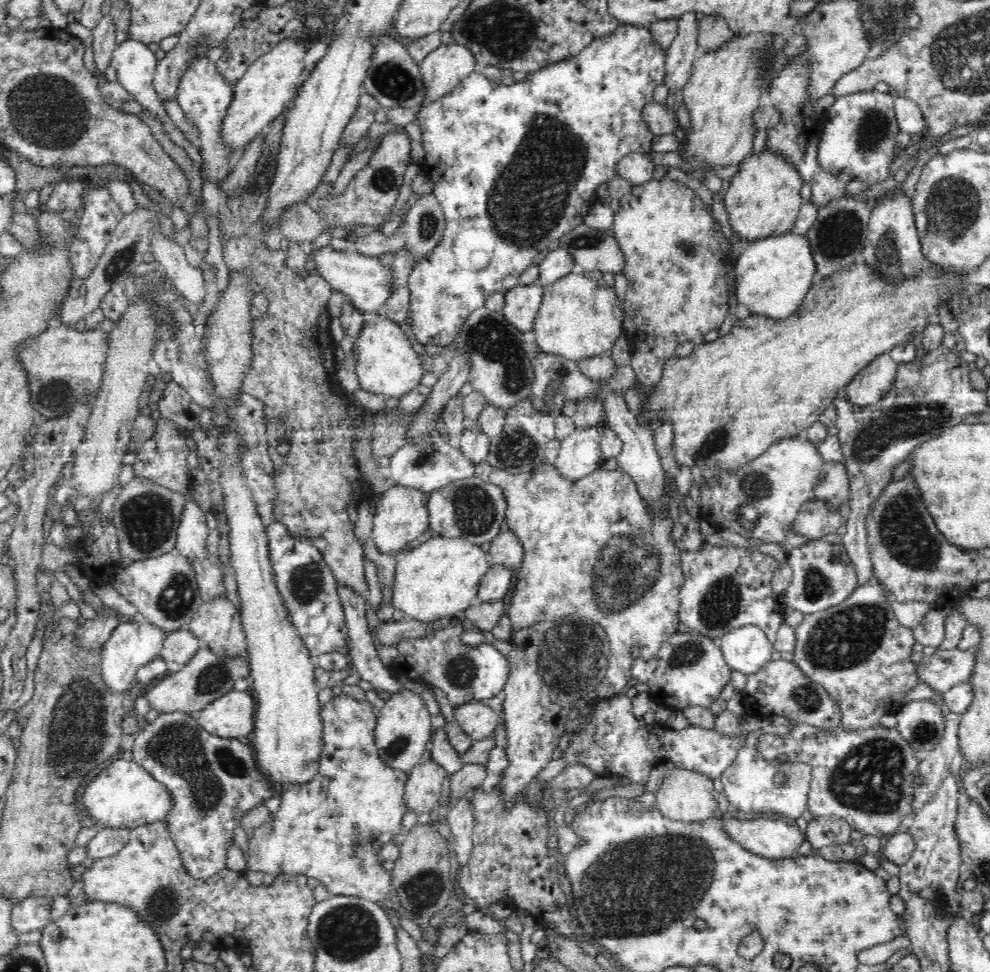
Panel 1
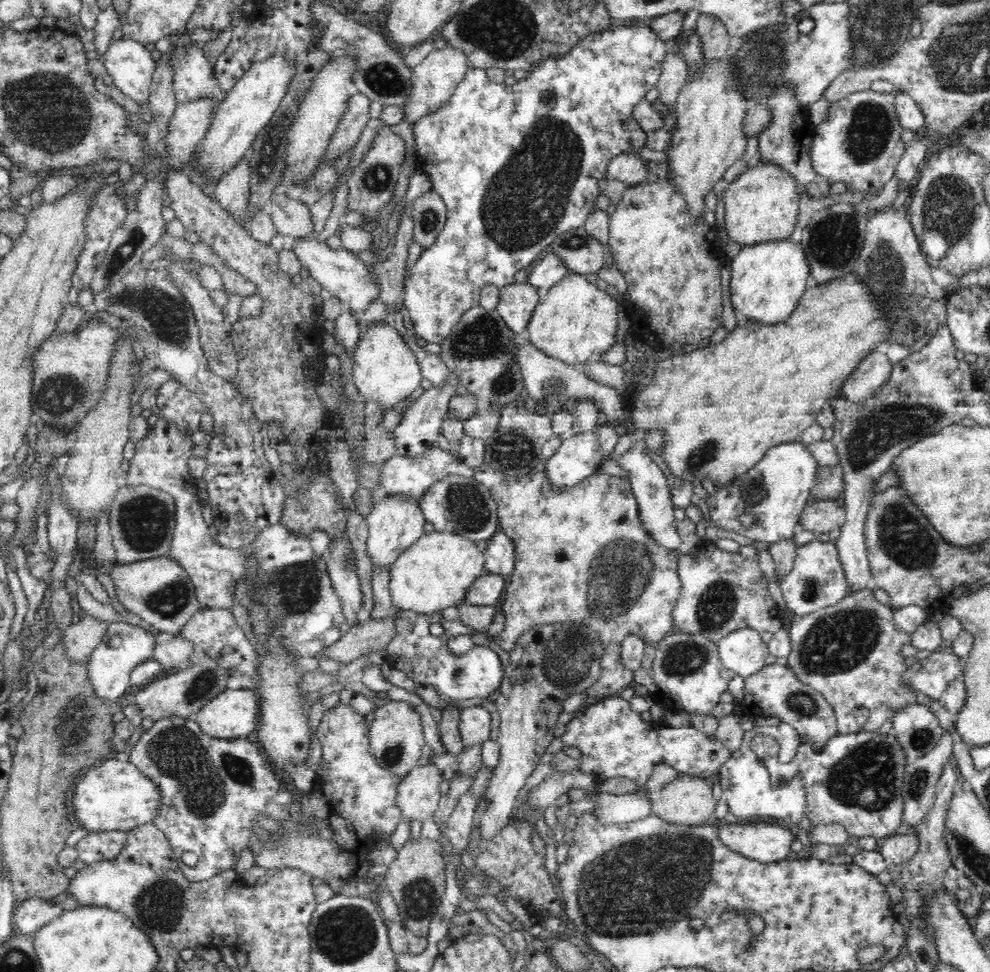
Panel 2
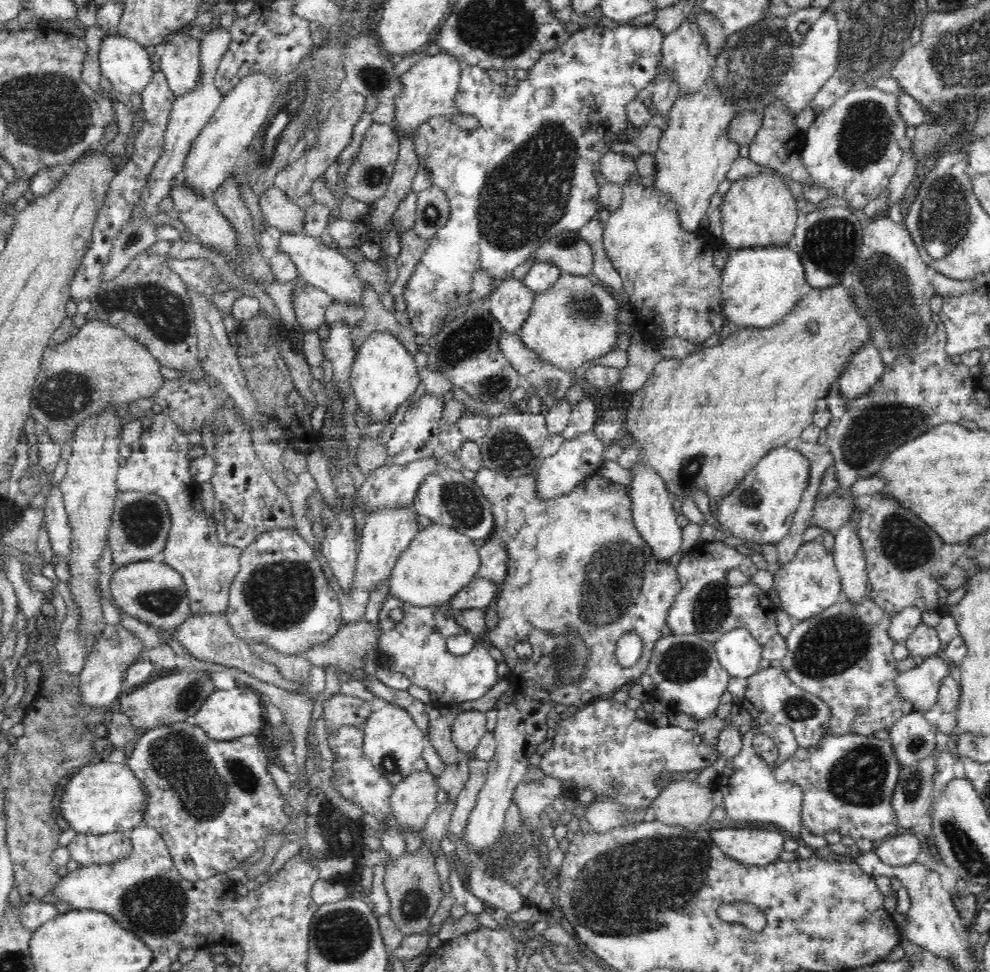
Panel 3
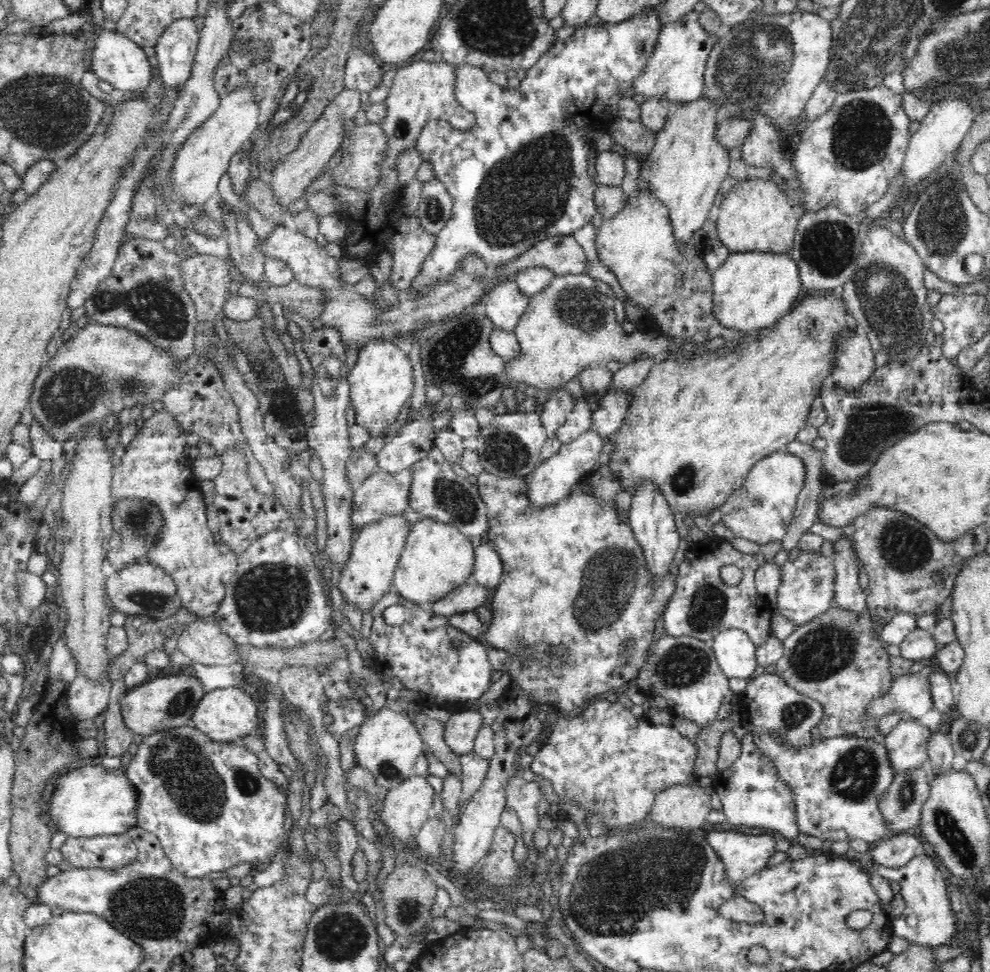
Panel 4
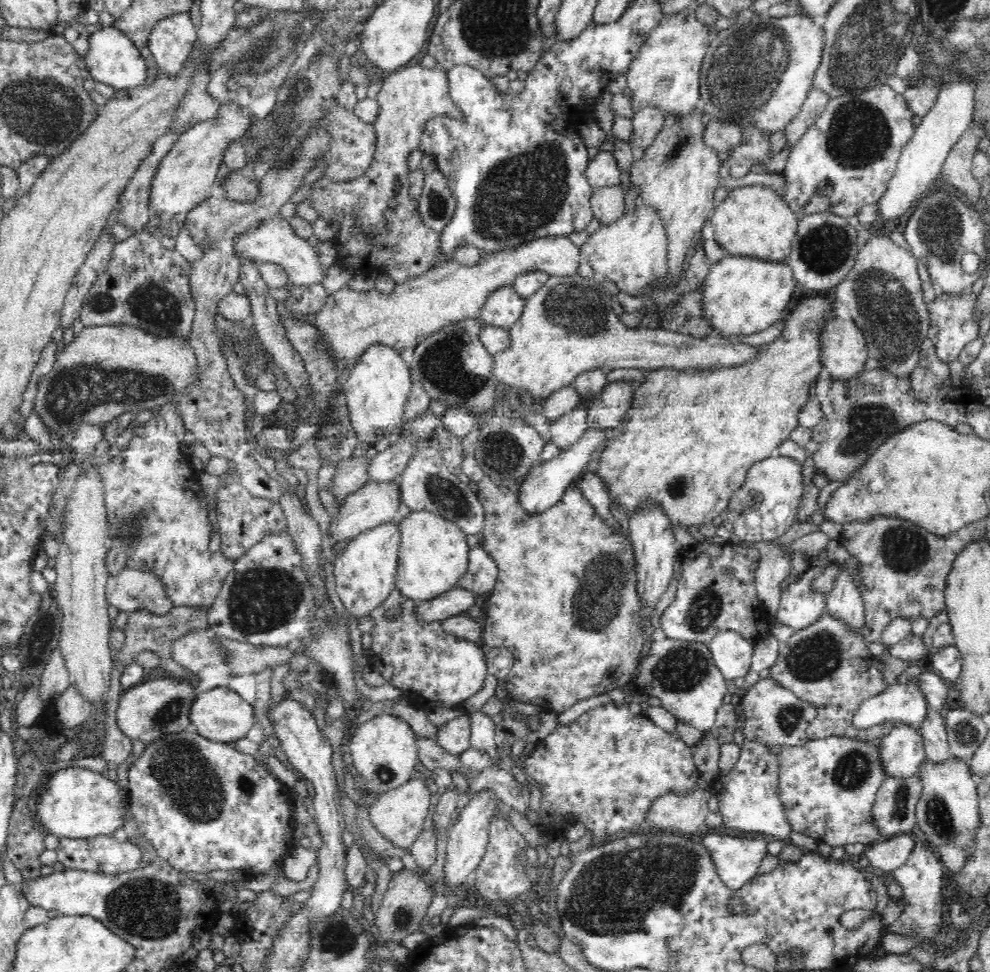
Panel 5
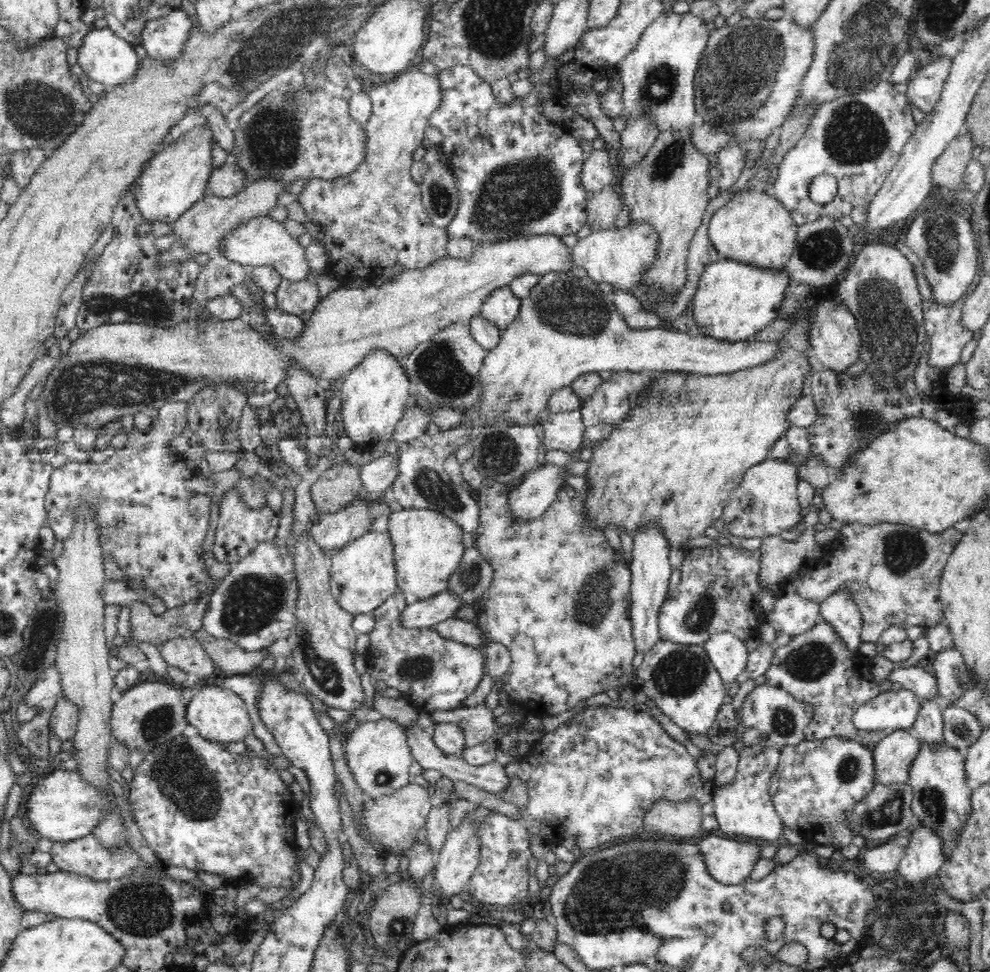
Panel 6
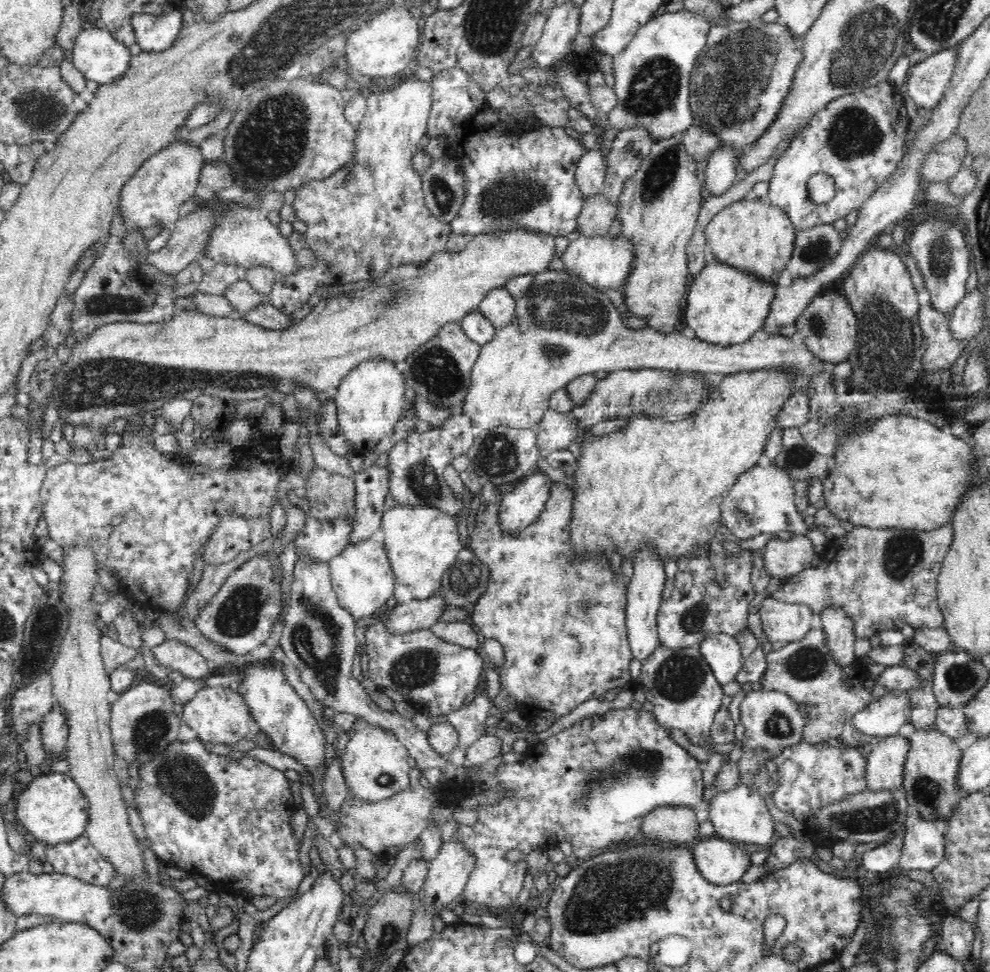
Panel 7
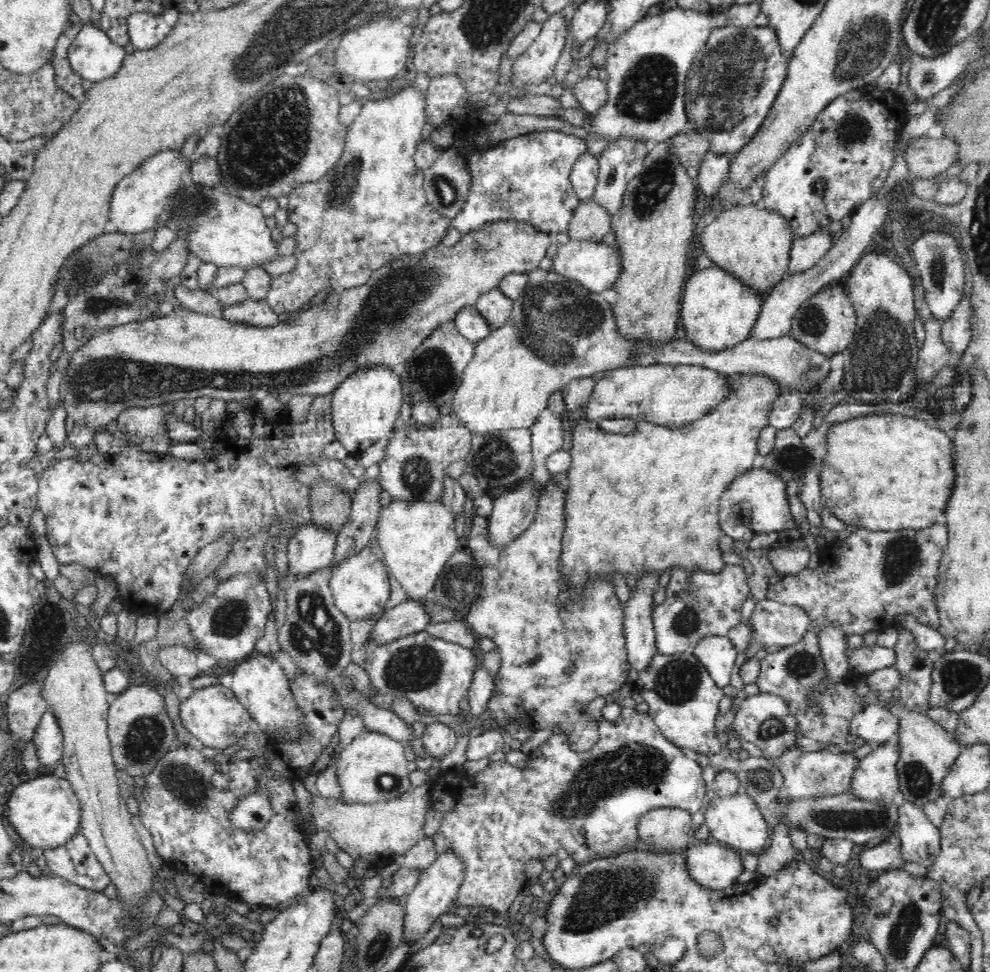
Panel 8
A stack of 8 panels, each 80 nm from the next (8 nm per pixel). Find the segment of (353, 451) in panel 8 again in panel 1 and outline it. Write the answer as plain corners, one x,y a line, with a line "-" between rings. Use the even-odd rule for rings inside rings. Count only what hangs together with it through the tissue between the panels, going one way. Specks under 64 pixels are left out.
377,313
368,316
362,331
358,334
354,341
355,368
358,376
358,382
361,389
366,392
372,392
376,395
383,395
387,398
398,398
416,390
420,384
420,379
424,373
419,359
418,353
414,351
414,346
408,340
404,328
397,324
385,314

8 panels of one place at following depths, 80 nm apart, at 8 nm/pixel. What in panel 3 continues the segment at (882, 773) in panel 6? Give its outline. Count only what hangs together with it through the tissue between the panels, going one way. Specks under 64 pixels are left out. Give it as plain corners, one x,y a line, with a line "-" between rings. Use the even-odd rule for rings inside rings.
914,708
911,713
903,714
890,728
890,740
897,752
897,758
902,767
914,766
918,760
926,758
936,750
936,734
939,727
934,726
928,718
924,709

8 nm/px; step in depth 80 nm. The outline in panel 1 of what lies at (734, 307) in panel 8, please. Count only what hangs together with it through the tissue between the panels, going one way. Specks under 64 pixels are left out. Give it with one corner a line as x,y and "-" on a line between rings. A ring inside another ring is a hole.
776,233
746,242
735,264
736,300
751,314
762,314
775,320
792,316
804,303
817,279
817,265
810,239
800,234

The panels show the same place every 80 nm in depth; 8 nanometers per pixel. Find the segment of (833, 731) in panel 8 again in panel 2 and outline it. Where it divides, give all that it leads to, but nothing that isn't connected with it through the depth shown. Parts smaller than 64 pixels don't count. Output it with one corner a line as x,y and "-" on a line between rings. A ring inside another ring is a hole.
870,586
852,591
838,604
806,616
794,615
789,628
792,650
787,657
787,664
794,669
794,674
798,675
803,683
822,692
824,698
834,707
837,733
879,731
886,720
892,720
901,708
916,701
917,692
905,679
908,666
904,662
906,656
902,654
902,648
911,642
911,633
896,628
893,609
878,604
875,598
874,590
870,590

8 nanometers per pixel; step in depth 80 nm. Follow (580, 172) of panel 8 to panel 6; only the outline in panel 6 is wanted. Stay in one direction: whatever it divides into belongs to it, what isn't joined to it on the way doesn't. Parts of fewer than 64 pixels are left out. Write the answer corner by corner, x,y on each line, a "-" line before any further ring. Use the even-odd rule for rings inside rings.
608,147
607,149
593,150
590,156
584,160
582,185
590,193
618,185
616,168
608,154

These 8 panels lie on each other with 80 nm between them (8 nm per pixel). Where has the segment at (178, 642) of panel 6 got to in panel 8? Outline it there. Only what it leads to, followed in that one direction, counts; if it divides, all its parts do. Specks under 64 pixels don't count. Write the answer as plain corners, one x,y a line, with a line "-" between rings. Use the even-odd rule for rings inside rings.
177,644
161,646
157,657
168,672
176,677
196,678
205,674
198,668
198,654
185,646

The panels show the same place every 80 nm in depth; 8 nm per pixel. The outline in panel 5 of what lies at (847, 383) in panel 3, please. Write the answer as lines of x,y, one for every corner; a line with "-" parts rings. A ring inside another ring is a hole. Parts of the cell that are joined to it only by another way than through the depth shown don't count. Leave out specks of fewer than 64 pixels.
836,316
829,321
822,338
822,361
824,361
824,370
831,374
832,380
848,382
862,376
868,358
870,355
866,347
866,338
852,318
846,320

